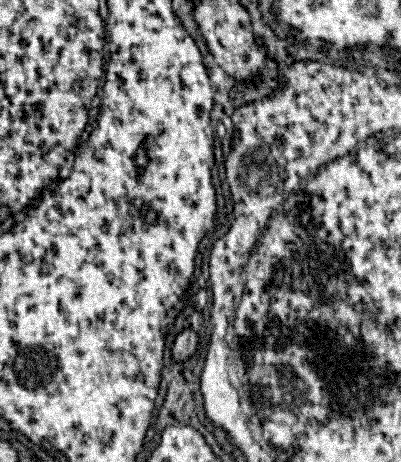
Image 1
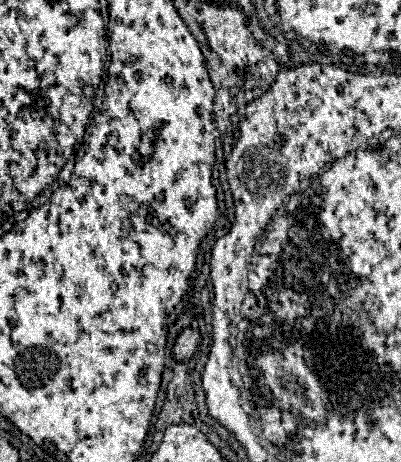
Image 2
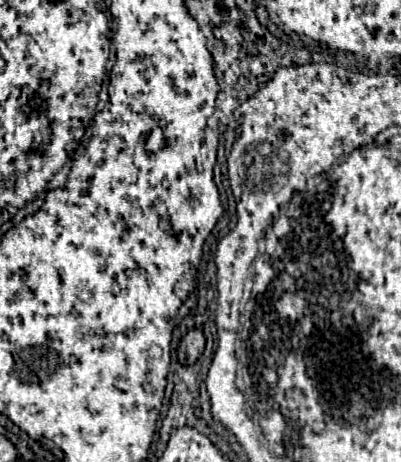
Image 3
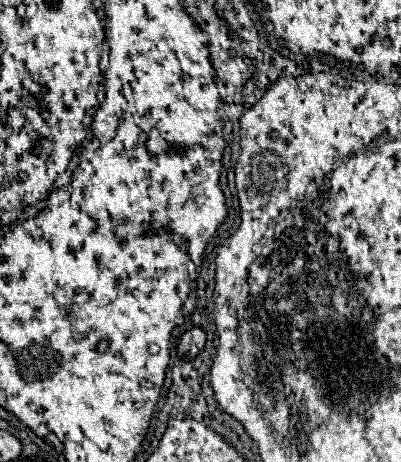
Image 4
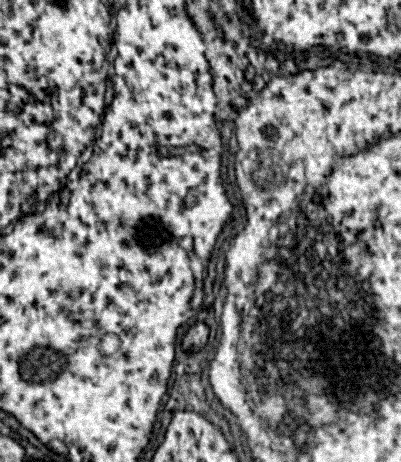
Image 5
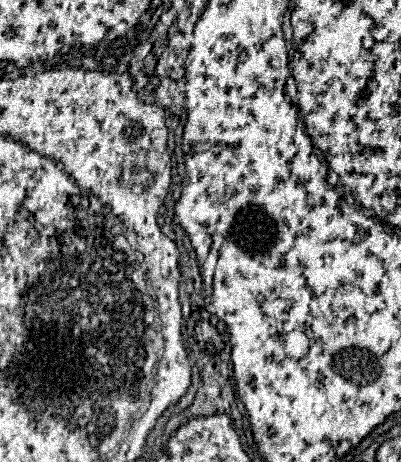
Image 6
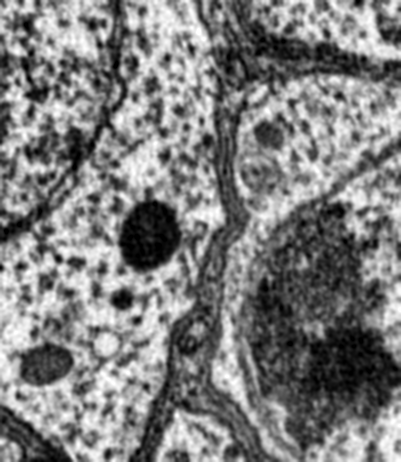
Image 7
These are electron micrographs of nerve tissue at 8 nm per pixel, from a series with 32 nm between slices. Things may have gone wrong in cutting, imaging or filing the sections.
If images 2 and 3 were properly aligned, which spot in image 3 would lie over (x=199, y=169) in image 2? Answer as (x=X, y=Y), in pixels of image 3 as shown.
(x=201, y=166)

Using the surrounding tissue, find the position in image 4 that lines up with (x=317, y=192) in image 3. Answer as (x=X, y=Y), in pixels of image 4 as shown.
(x=313, y=196)

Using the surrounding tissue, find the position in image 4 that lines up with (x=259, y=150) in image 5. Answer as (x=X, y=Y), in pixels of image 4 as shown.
(x=262, y=153)

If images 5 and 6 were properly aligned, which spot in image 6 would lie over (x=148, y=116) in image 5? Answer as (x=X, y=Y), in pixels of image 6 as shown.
(x=252, y=110)

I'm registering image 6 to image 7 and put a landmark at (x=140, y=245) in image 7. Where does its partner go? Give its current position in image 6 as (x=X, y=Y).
(x=263, y=241)

